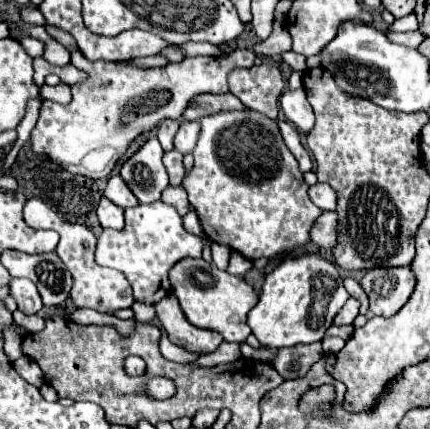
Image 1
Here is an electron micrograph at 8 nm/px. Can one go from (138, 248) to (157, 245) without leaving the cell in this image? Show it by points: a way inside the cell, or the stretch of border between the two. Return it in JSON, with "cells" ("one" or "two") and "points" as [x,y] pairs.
{"cells":"one","points":[[140,250]]}

